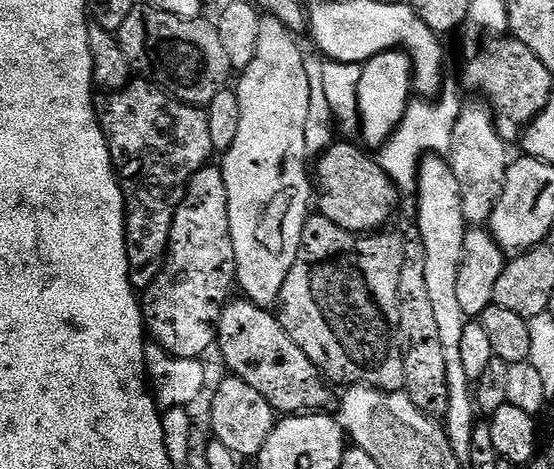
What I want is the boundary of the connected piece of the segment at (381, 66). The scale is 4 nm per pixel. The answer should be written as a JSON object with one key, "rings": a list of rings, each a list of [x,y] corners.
{"rings":[[[401,50],[381,52],[361,65],[358,74],[358,119],[361,143],[367,149],[378,150],[389,140],[412,103],[412,65]]]}

